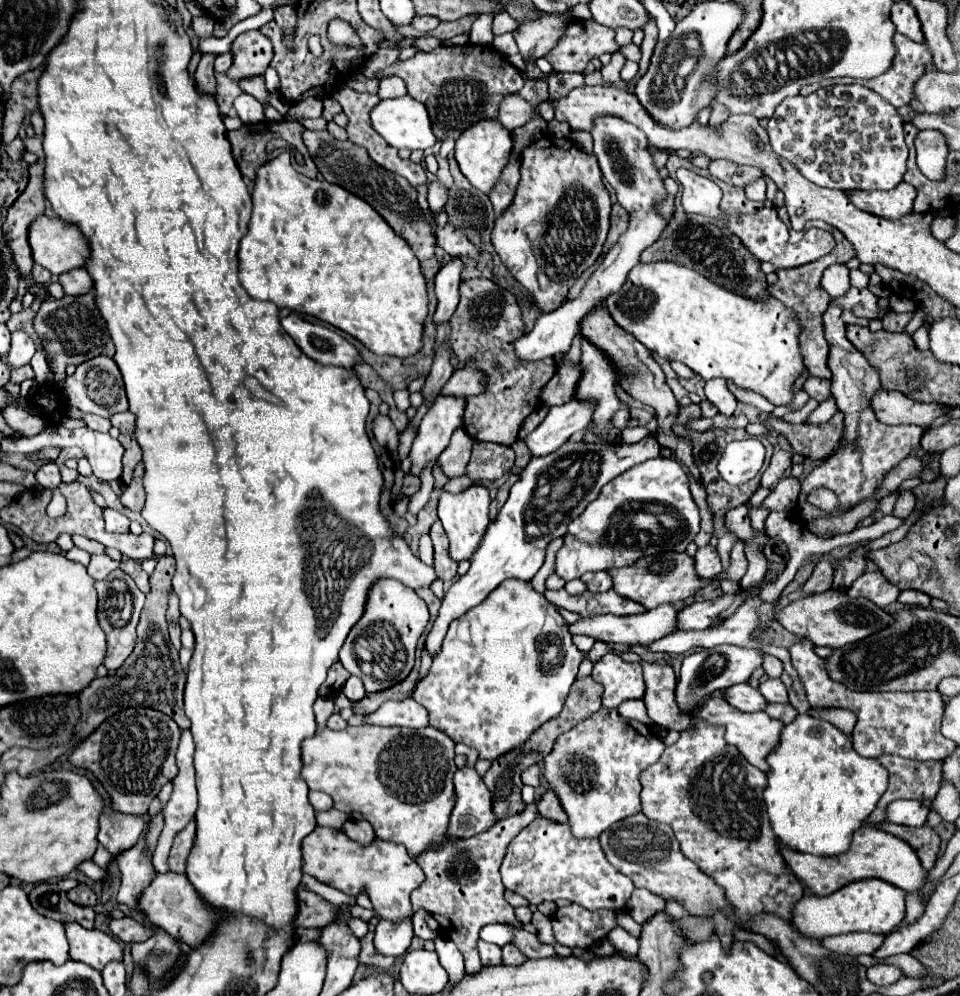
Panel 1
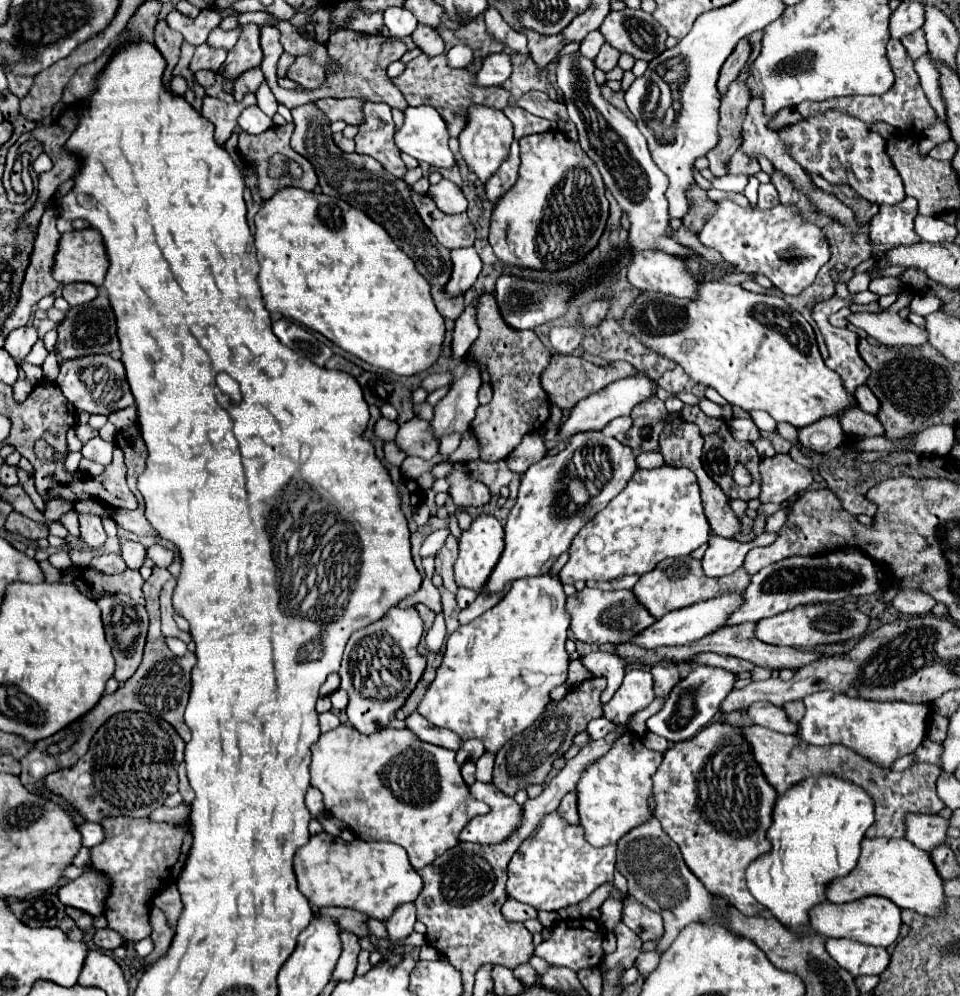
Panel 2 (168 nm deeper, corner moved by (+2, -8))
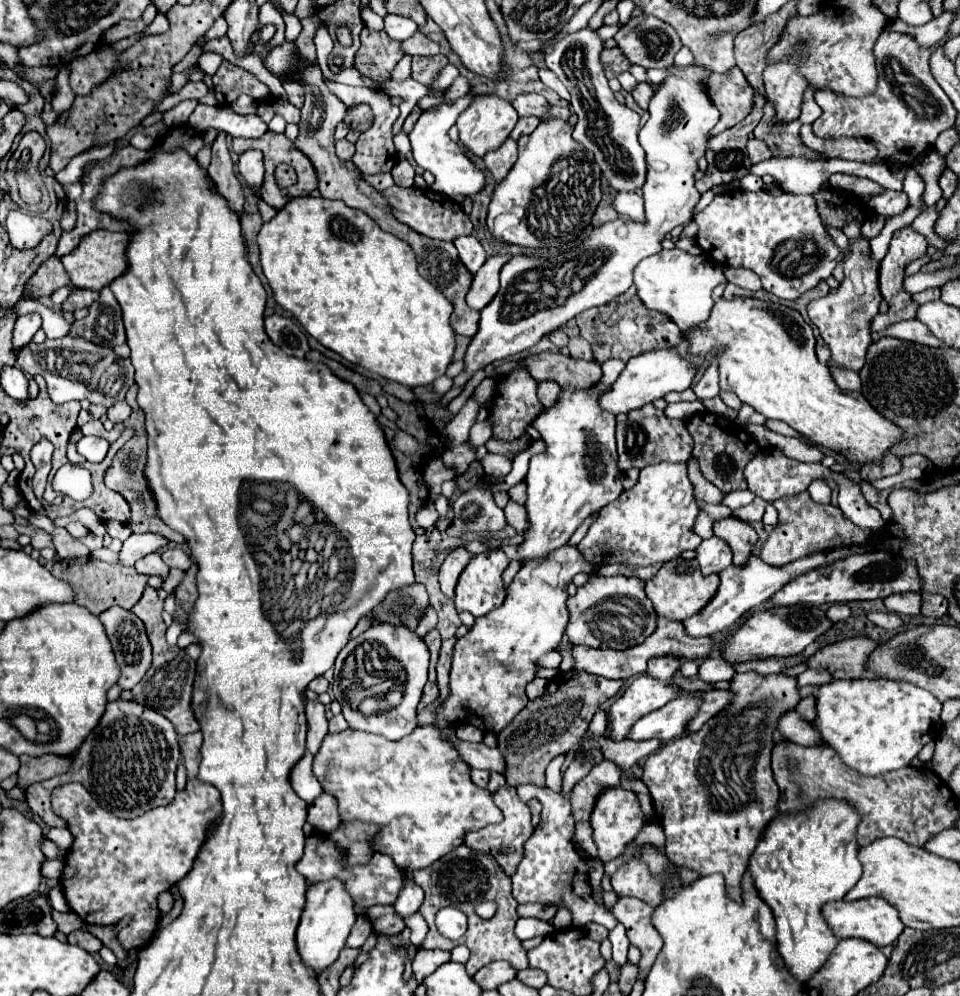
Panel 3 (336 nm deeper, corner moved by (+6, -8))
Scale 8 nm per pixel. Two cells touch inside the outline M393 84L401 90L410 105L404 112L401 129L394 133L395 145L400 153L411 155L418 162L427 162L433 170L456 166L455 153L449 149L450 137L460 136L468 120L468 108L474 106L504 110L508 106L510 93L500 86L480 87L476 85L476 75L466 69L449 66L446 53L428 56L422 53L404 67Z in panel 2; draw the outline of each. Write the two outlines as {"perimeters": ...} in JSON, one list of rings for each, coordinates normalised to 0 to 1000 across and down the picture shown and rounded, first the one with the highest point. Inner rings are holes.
{"perimeters":[[[[440,53],[421,67],[415,78],[408,79],[409,84],[418,90],[427,107],[438,105],[451,106],[464,120],[469,138],[479,137],[488,120],[488,108],[494,106],[511,107],[525,110],[529,106],[531,93],[521,86],[500,87],[496,85],[496,75],[485,69],[474,69],[468,66],[465,53],[446,56]]],[[[438,105],[426,107],[421,112],[421,121],[418,130],[410,134],[411,146],[417,154],[428,156],[435,163],[445,163],[451,171],[460,171],[475,167],[474,154],[468,150],[467,141],[469,140],[464,120],[453,107]]]]}

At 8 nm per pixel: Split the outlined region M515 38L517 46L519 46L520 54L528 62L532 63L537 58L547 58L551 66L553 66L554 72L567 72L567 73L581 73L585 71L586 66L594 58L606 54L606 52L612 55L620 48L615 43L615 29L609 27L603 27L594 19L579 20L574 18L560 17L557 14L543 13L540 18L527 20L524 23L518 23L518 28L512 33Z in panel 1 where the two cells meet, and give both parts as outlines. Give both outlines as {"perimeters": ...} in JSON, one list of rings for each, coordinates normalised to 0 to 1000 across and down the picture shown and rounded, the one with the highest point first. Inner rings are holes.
{"perimeters":[[[[566,13],[563,18],[540,23],[540,28],[533,33],[542,54],[550,62],[568,57],[582,41],[593,18],[580,14]]],[[[595,18],[590,26],[588,26],[586,33],[582,41],[576,45],[576,48],[568,55],[567,58],[576,66],[577,72],[591,72],[591,73],[605,73],[609,71],[610,66],[619,58],[631,54],[638,55],[646,48],[641,43],[641,29],[628,27],[619,19],[603,20]]]]}

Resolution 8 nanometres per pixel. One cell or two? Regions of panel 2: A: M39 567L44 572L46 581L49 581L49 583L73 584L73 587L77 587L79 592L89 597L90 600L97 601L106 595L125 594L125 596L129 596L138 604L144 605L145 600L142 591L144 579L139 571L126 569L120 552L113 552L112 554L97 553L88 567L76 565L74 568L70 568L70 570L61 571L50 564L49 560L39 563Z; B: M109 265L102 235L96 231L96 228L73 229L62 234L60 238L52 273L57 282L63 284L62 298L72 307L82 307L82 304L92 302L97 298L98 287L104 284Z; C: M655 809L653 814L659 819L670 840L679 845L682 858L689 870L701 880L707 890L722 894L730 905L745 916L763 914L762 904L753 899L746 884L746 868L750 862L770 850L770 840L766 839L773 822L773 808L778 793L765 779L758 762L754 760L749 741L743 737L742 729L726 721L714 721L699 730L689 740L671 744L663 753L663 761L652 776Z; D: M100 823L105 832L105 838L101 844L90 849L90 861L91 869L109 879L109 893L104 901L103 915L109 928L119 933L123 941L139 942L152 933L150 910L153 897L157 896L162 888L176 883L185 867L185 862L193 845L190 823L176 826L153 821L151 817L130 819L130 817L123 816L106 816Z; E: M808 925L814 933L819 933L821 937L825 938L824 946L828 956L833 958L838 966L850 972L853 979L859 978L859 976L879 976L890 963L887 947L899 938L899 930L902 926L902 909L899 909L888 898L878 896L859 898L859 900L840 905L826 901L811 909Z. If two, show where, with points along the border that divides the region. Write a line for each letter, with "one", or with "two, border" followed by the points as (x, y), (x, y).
A: two, border (88, 567), (93, 567), (109, 574), (118, 573), (126, 569)
B: two, border (63, 285), (75, 281), (84, 281), (92, 283), (97, 287)
C: one
D: one
E: two, border (825, 939), (829, 937), (846, 937), (867, 944), (881, 945), (886, 949)

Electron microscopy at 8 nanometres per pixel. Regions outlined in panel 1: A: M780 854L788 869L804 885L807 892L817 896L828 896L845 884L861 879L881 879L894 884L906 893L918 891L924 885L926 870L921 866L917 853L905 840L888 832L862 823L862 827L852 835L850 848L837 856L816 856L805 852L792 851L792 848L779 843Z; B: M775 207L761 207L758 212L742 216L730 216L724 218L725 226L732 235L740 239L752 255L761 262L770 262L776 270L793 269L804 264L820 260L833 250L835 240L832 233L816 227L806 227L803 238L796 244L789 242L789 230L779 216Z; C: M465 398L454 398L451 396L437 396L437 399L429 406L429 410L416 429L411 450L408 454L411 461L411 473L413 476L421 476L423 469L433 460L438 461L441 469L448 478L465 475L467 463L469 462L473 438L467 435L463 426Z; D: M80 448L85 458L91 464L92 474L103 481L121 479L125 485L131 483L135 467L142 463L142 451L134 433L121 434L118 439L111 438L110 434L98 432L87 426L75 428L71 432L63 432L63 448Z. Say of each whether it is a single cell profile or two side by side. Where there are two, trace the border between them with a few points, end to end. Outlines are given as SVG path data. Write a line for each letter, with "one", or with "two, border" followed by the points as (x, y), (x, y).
A: one
B: one
C: two, border (461, 427), (457, 427), (452, 432), (448, 443), (438, 456), (438, 460)
D: two, border (118, 438), (118, 442), (123, 449), (120, 477)

